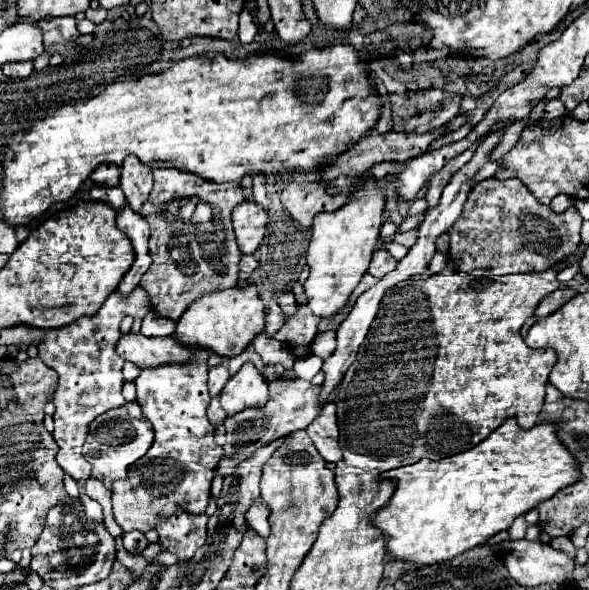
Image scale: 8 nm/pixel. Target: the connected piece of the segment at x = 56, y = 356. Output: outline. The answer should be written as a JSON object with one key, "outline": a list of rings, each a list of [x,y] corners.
{"outline":[[[136,288],[136,294],[132,294],[128,302],[124,302],[120,294],[112,292],[96,316],[80,318],[60,330],[52,330],[38,344],[40,360],[58,372],[58,388],[52,400],[56,406],[56,414],[54,414],[56,428],[52,434],[58,444],[56,460],[62,466],[62,470],[68,472],[78,483],[79,498],[84,507],[84,513],[90,520],[96,520],[96,522],[103,522],[102,506],[92,501],[85,493],[84,482],[92,476],[92,466],[82,456],[82,446],[88,436],[88,426],[92,424],[92,420],[108,412],[110,408],[118,408],[126,402],[122,396],[124,360],[114,352],[120,340],[120,322],[124,316],[143,319],[150,310],[152,310],[150,298],[148,294],[144,294],[142,288]]]}

